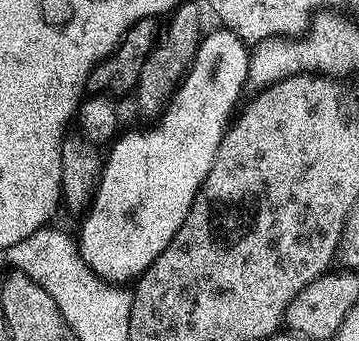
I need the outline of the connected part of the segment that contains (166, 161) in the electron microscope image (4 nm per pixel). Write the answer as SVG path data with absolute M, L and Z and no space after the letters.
M216 30L210 35L208 32L198 43L197 55L167 108L160 114L157 127L150 131L141 132L137 129L122 134L112 144L113 152L104 160L101 182L97 185L93 205L84 216L85 224L79 234L81 256L101 279L117 285L129 281L125 279L133 281L140 277L149 268L151 261L155 261L155 257L167 249L175 233L179 233L207 173L211 173L215 153L234 114L233 105L241 89L245 89L249 82L251 54L250 48L234 31Z

